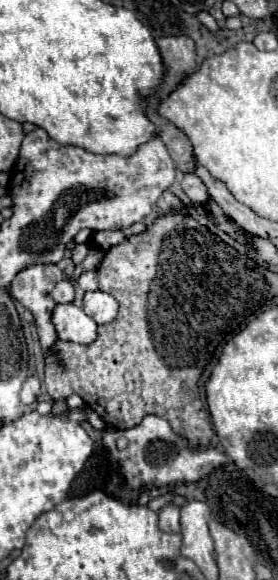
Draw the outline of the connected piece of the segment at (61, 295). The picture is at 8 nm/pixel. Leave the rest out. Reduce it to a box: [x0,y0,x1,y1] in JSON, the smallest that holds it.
[53,280,75,304]

